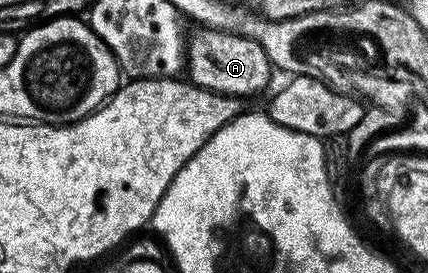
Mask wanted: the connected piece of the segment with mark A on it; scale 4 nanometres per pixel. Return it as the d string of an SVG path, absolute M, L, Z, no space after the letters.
M198 29L194 36L189 36L184 47L184 63L190 66L189 82L195 87L204 87L208 91L217 91L220 95L233 95L235 97L247 97L246 95L258 95L270 83L270 71L272 64L270 55L262 44L256 40L246 39L244 36L230 35L227 32L209 29Z

